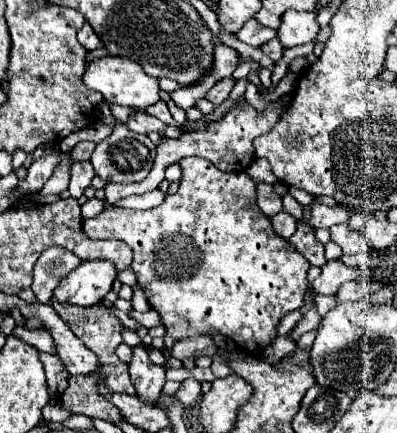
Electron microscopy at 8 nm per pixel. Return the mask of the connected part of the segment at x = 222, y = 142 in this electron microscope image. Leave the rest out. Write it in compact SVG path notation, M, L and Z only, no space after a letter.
M246 103L246 109L232 109L232 113L224 115L224 119L216 121L216 125L208 125L208 129L204 129L204 133L182 133L180 139L162 139L162 143L156 147L158 153L156 153L156 161L154 161L154 167L150 169L148 177L140 183L120 183L120 185L112 185L112 183L106 183L104 185L104 193L106 193L106 203L108 205L114 205L116 201L124 199L124 197L130 197L130 195L142 195L142 193L148 193L148 191L154 191L160 181L164 179L164 169L172 163L178 163L182 157L188 157L188 155L196 155L196 157L204 157L208 159L210 163L214 163L220 171L244 171L248 169L248 165L254 161L254 147L252 147L252 141L258 137L258 135L264 135L272 129L272 125L278 121L280 117L280 105L278 103L268 103L266 105L266 111L264 115L256 113L248 103Z

